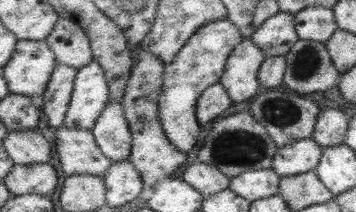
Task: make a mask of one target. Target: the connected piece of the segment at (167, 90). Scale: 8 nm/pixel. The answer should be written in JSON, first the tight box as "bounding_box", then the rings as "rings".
{"bounding_box":[159,19,243,153],"rings":[[[220,19],[209,22],[190,37],[175,61],[166,65],[163,93],[159,96],[159,113],[167,137],[178,150],[185,153],[194,150],[200,136],[201,124],[197,115],[199,98],[207,88],[220,83],[232,51],[243,39],[239,26],[231,20]]]}

